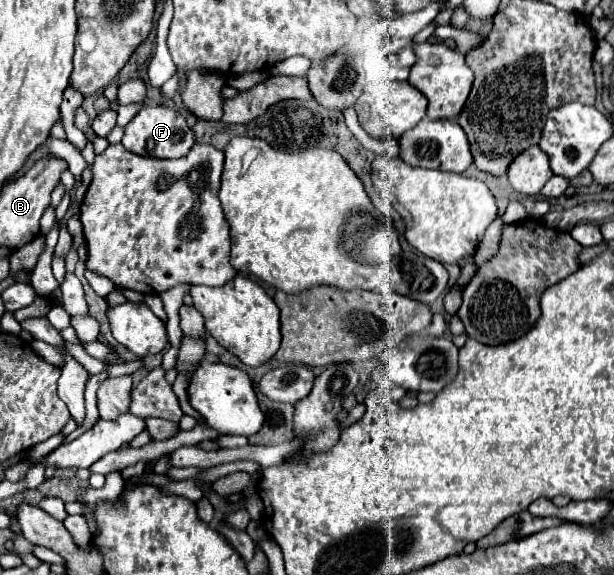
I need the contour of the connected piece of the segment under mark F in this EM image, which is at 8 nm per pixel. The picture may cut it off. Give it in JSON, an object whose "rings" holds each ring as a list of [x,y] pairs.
{"rings":[[[153,106],[153,108],[141,108],[135,114],[135,118],[125,126],[125,136],[121,144],[139,156],[181,158],[191,150],[191,146],[195,144],[195,138],[185,118],[177,110],[167,108],[167,106]]]}

